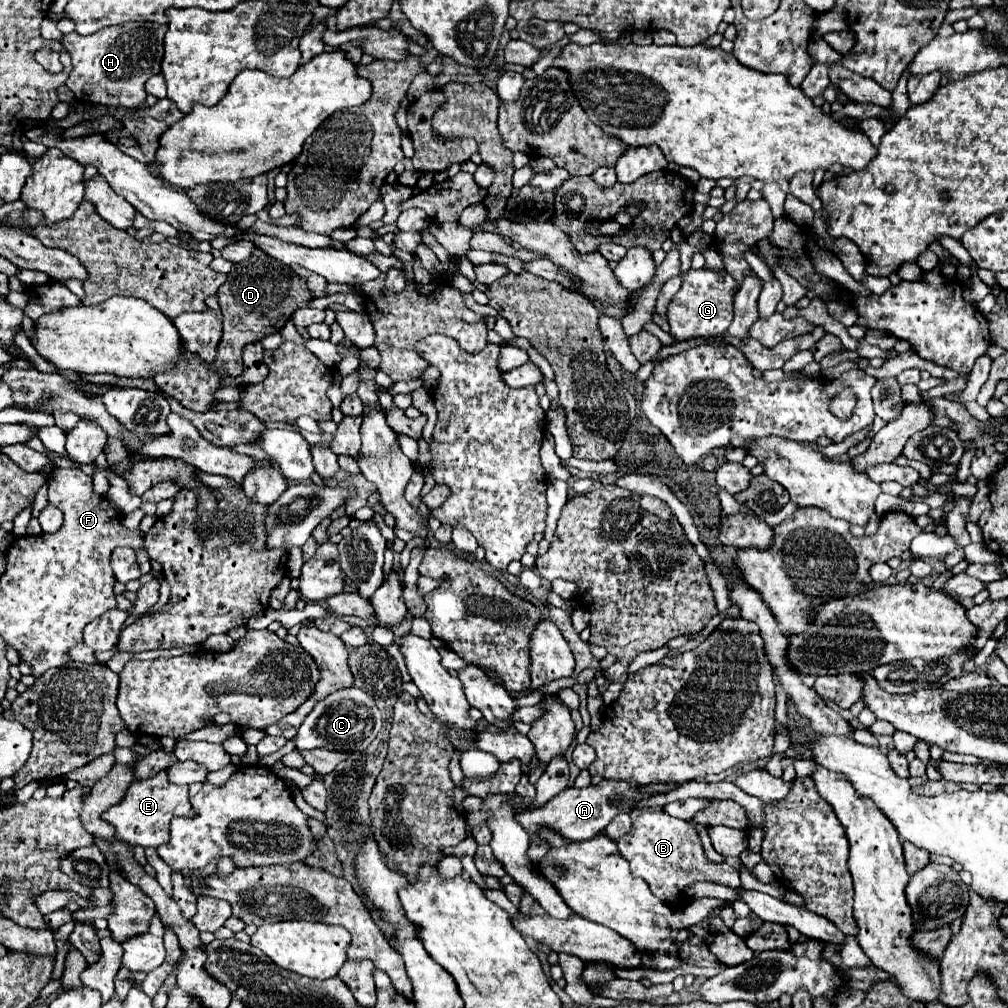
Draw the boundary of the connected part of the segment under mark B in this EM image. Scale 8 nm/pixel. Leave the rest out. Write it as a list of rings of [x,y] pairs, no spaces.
[[[663,810],[643,812],[633,820],[631,834],[625,834],[617,842],[621,856],[629,862],[631,872],[643,878],[651,892],[671,908],[681,908],[685,890],[691,888],[695,882],[713,882],[721,886],[739,888],[739,870],[729,864],[715,864],[711,862],[701,846],[699,834],[679,818],[671,818]]]

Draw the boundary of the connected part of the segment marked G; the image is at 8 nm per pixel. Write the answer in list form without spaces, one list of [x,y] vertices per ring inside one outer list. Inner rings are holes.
[[[709,268],[689,270],[681,276],[683,284],[679,292],[667,306],[667,318],[671,332],[677,340],[689,340],[695,336],[715,336],[727,332],[733,320],[733,296],[737,292],[737,282],[727,272],[713,272]]]

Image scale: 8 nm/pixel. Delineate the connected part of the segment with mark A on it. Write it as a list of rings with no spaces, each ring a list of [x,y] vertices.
[[[601,780],[597,786],[591,784],[587,788],[567,788],[565,792],[561,792],[561,796],[551,798],[543,808],[539,808],[539,810],[521,810],[515,816],[517,816],[519,824],[529,832],[531,860],[539,862],[539,858],[545,856],[545,852],[547,852],[547,844],[543,844],[539,840],[539,828],[549,826],[551,830],[559,832],[563,838],[575,840],[575,842],[589,840],[595,834],[599,834],[601,830],[605,830],[605,826],[619,812],[633,812],[635,804],[639,800],[647,800],[647,798],[653,798],[653,796],[655,794],[645,794],[641,784],[631,784],[627,780]]]

